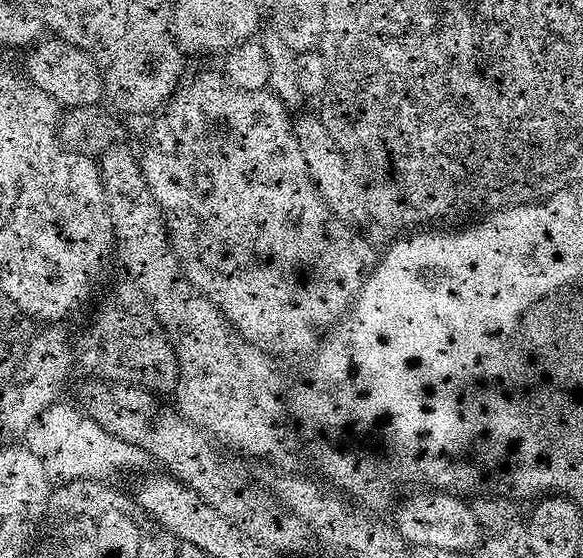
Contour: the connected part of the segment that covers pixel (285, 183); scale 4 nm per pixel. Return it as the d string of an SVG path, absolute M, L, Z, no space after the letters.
M206 71L203 75L196 76L187 87L179 86L161 108L157 116L159 119L155 121L154 128L146 139L146 148L140 151L142 176L144 181L148 181L148 189L152 189L152 197L156 197L156 205L160 205L166 232L170 235L170 247L176 253L178 264L190 284L201 295L208 297L208 301L212 301L212 305L216 305L216 309L220 309L226 320L240 332L244 341L256 345L256 349L279 360L290 359L293 355L306 357L322 342L322 336L331 327L335 327L350 310L350 304L362 288L362 282L374 270L376 251L374 255L373 245L358 232L361 230L340 221L340 217L336 217L336 213L332 213L332 209L324 205L324 197L320 197L308 173L304 153L300 153L300 141L296 141L294 136L292 115L286 104L280 102L269 89L245 91L234 87L226 82L225 74L215 71Z

